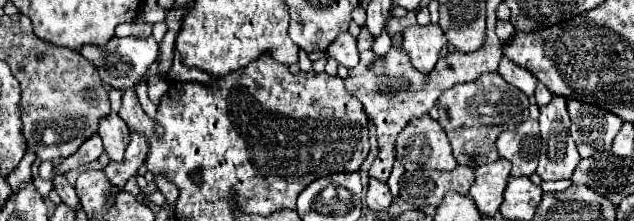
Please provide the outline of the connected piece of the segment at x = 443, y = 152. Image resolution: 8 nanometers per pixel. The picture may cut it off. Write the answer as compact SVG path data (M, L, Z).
M423 115L409 121L409 125L397 137L395 153L397 159L405 165L405 171L453 171L457 167L447 135L441 125L431 119L431 115Z

